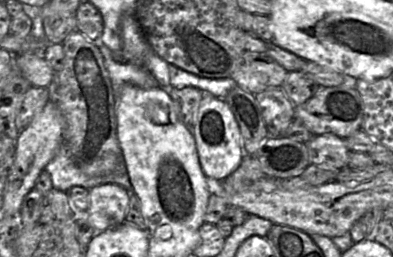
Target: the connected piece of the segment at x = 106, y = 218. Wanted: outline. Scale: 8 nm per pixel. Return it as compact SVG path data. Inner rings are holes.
M104 183L89 190L87 219L95 232L103 232L126 221L131 192L114 183Z

